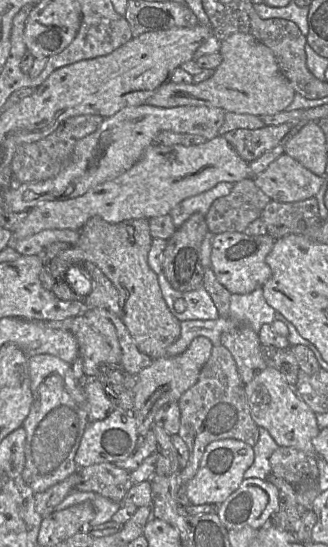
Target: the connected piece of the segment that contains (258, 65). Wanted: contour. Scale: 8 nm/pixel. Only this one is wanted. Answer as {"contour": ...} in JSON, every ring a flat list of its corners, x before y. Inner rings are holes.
{"contour":[[234,33,221,41,219,53,222,62,209,79,197,84,169,82,148,98,145,104,162,108,217,107,225,112,256,116,280,113,291,104,296,94,294,88,281,73,272,51,255,37]]}

